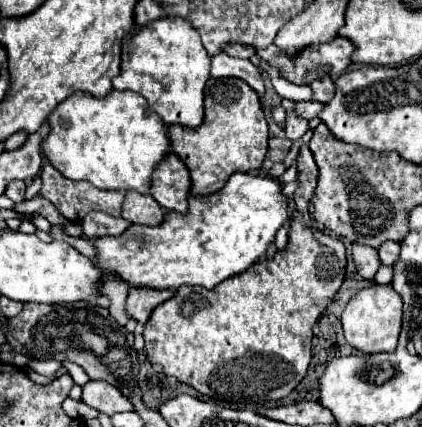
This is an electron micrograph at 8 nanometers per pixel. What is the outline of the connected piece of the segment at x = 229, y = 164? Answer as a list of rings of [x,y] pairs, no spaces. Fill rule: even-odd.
[[[209,78],[205,84],[205,120],[197,128],[169,126],[171,150],[185,162],[191,176],[191,196],[221,190],[233,172],[257,170],[267,154],[267,120],[255,90],[239,78]]]

